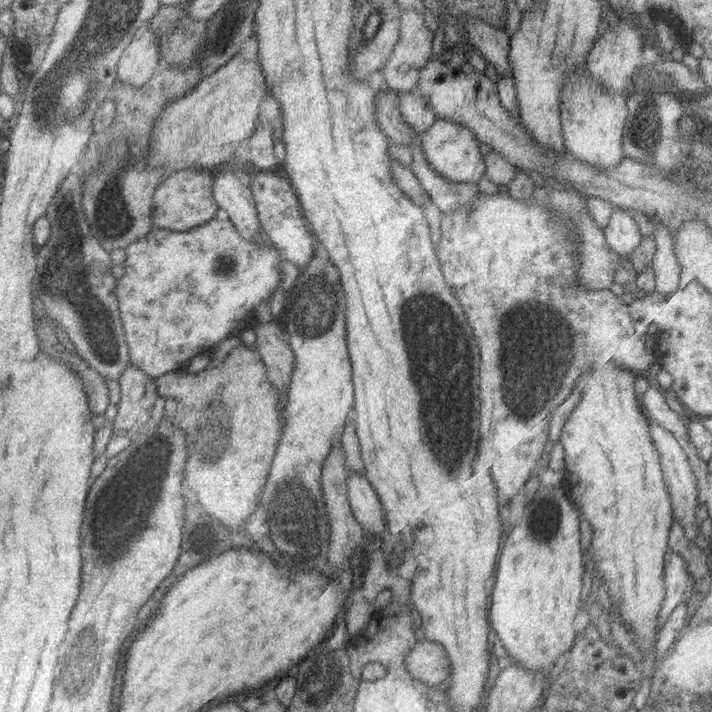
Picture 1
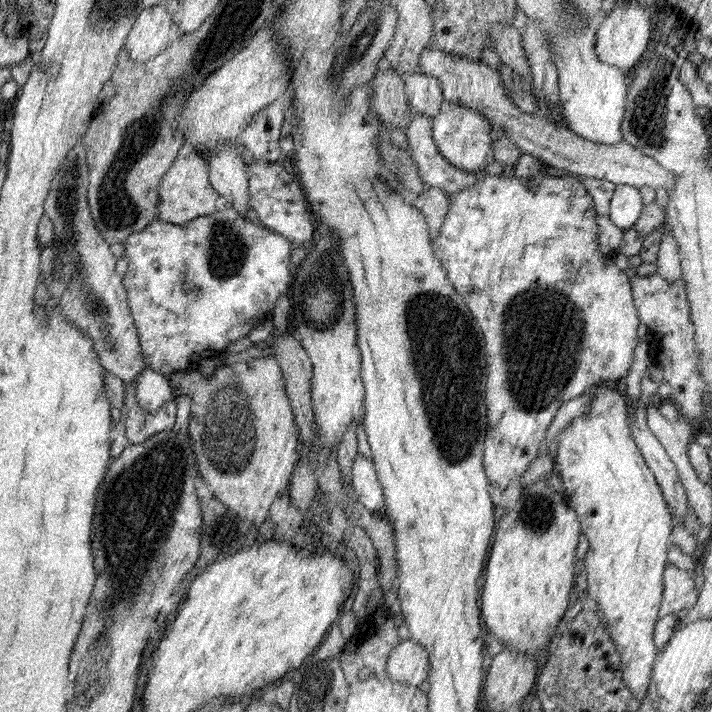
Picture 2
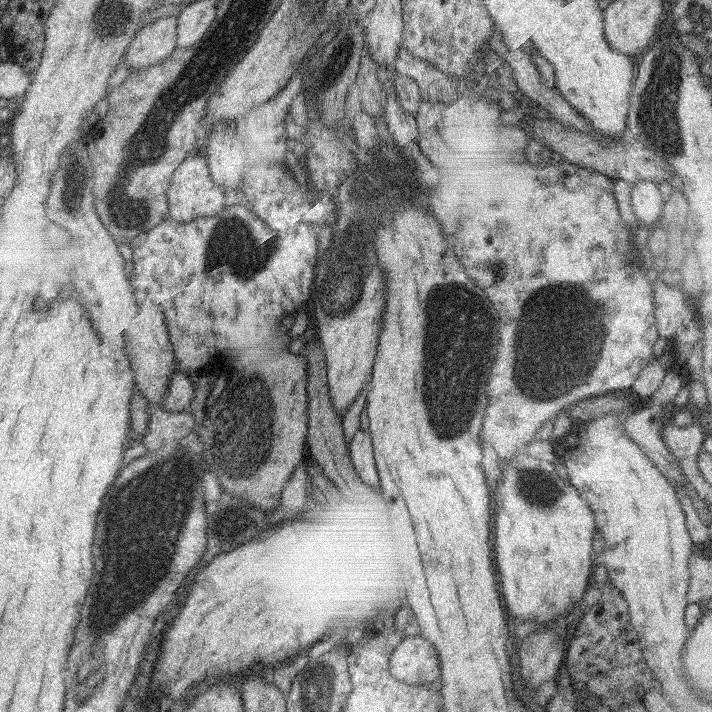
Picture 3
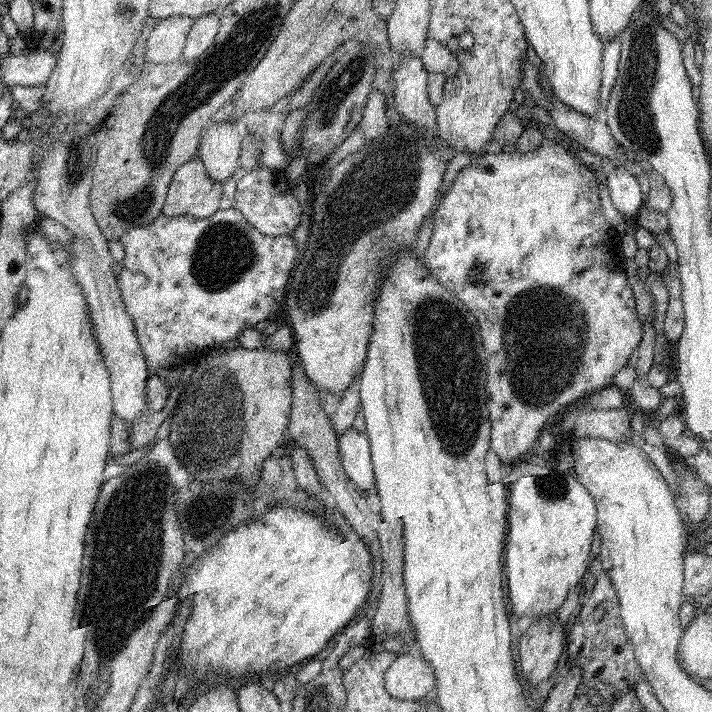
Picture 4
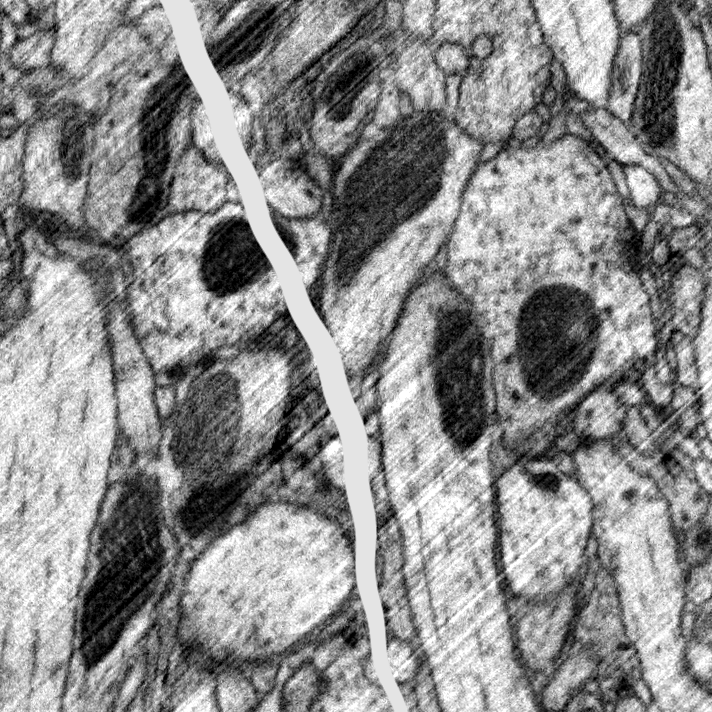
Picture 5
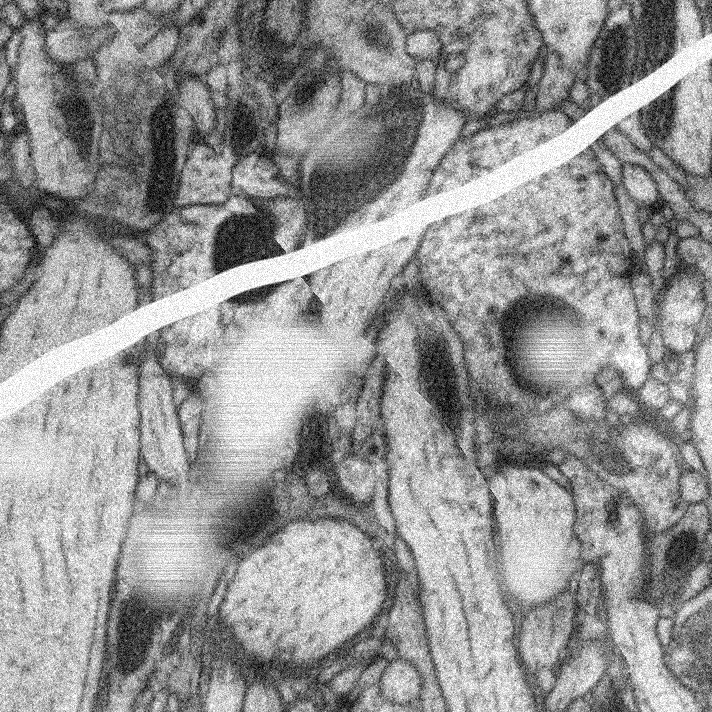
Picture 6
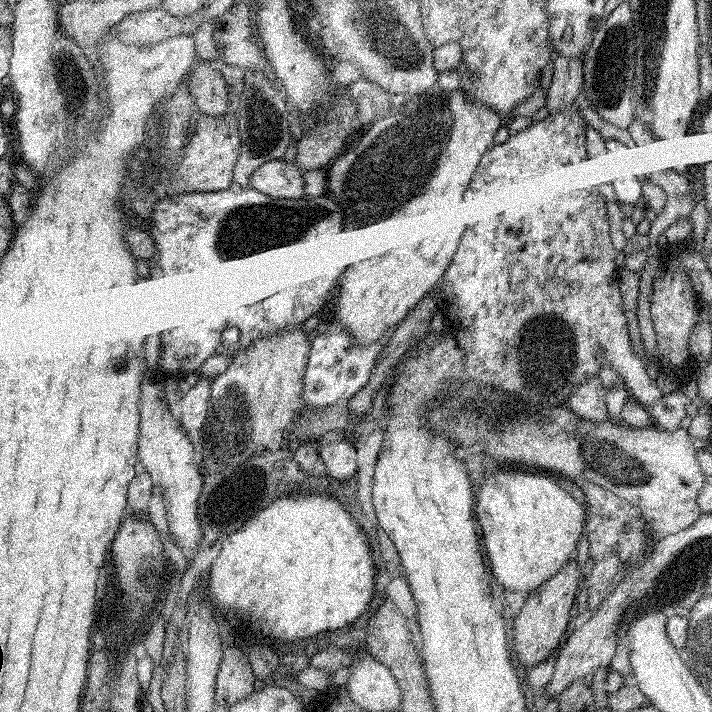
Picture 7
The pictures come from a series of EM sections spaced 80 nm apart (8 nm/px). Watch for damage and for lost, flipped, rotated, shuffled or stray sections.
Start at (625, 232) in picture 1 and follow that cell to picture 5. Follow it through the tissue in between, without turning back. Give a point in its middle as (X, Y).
(644, 190)

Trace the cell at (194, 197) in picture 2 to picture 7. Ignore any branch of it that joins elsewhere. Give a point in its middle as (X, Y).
(212, 153)

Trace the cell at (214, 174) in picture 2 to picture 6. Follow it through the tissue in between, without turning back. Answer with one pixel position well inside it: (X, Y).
(199, 108)

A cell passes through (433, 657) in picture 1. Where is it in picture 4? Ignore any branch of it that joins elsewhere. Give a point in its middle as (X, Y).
(410, 678)

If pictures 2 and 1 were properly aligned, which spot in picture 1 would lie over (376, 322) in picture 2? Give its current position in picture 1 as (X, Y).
(371, 322)

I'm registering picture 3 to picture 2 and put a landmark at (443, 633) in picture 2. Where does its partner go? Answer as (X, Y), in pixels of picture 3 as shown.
(459, 627)

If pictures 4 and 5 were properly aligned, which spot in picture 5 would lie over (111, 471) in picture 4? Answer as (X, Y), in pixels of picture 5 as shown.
(114, 470)

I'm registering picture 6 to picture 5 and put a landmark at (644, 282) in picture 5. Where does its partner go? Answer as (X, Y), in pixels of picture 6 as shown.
(636, 295)

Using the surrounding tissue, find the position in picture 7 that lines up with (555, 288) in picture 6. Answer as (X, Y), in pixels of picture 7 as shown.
(557, 297)

